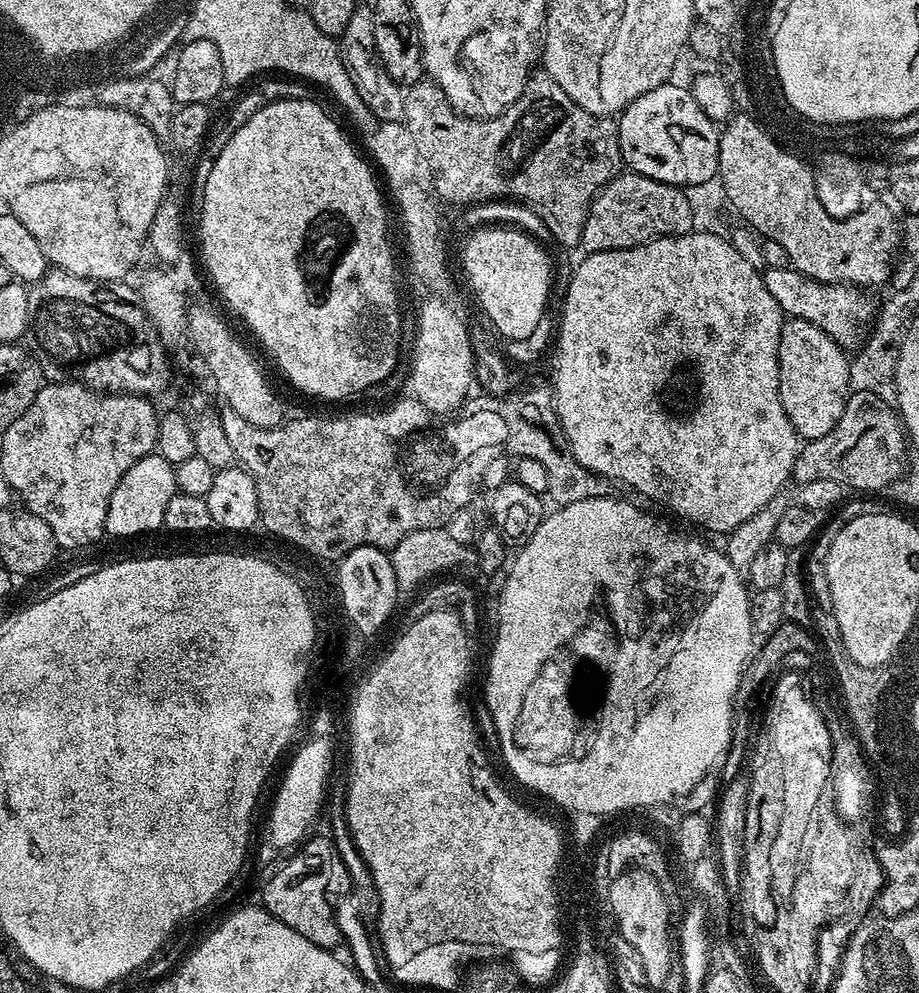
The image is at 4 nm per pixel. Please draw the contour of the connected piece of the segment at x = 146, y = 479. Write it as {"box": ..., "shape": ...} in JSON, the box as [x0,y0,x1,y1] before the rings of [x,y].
{"box":[105,454,176,537],"shape":[[[155,454],[142,457],[134,462],[134,466],[130,466],[130,470],[126,470],[126,474],[122,474],[122,482],[118,482],[110,498],[110,506],[106,510],[105,533],[109,537],[140,536],[143,532],[159,533],[164,527],[166,506],[176,493],[174,465]]]}

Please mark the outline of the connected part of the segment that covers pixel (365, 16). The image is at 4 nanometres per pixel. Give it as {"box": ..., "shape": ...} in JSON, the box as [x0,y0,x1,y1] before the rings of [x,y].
{"box":[338,6,404,124],"shape":[[[358,6],[354,10],[354,15],[351,16],[343,36],[339,37],[338,47],[344,58],[346,70],[354,82],[354,90],[358,90],[369,113],[373,117],[376,115],[377,121],[386,124],[401,123],[404,118],[404,92],[401,85],[394,83],[380,65],[380,56],[376,52],[374,42],[374,14],[371,7]]]}

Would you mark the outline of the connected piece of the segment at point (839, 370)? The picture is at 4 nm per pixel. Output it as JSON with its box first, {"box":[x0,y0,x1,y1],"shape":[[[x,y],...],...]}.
{"box":[778,319,850,441],"shape":[[[785,319],[778,346],[780,397],[782,406],[801,441],[817,440],[842,418],[850,395],[848,383],[849,357],[818,326],[805,320]]]}

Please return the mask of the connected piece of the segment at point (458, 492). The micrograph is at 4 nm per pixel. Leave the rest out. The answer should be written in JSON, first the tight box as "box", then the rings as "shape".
{"box":[218,399,510,556],"shape":[[[407,399],[400,400],[397,404],[382,409],[381,412],[356,412],[353,416],[304,416],[301,420],[289,419],[279,428],[250,426],[250,422],[246,422],[246,418],[242,418],[234,410],[230,410],[226,406],[221,407],[218,415],[223,433],[230,442],[235,459],[256,479],[256,489],[260,499],[259,523],[262,528],[264,524],[263,531],[268,534],[272,531],[283,533],[292,540],[300,541],[300,546],[304,544],[304,550],[310,548],[313,552],[324,553],[324,556],[336,556],[337,553],[345,553],[362,546],[390,550],[398,542],[402,542],[402,538],[406,538],[406,534],[410,534],[414,530],[441,527],[457,512],[471,505],[474,500],[472,495],[476,492],[476,483],[479,482],[480,475],[484,472],[484,463],[495,458],[496,448],[503,449],[505,447],[510,435],[509,421],[501,413],[500,417],[492,408],[480,408],[477,412],[470,413],[469,416],[457,415],[452,418],[457,418],[457,420],[445,423],[443,415],[429,410],[421,400]]]}

